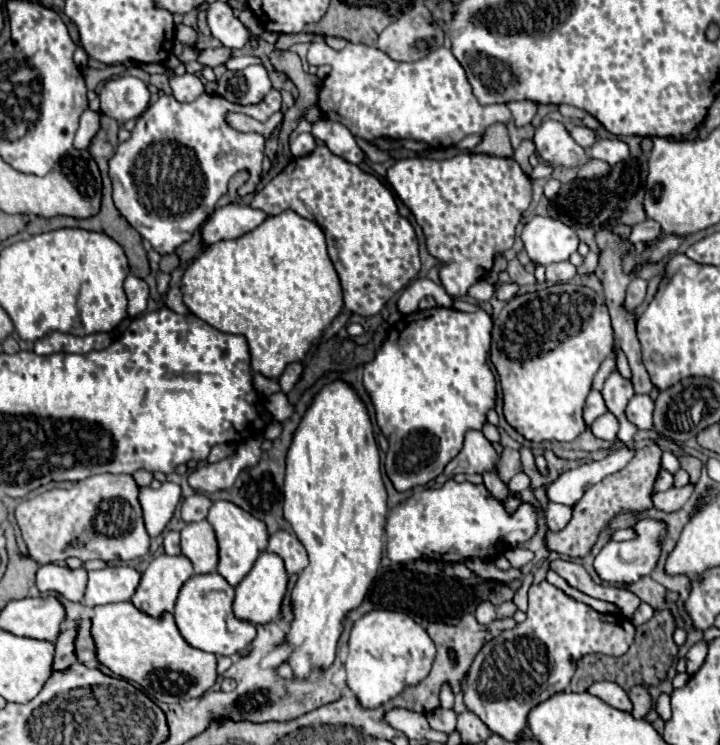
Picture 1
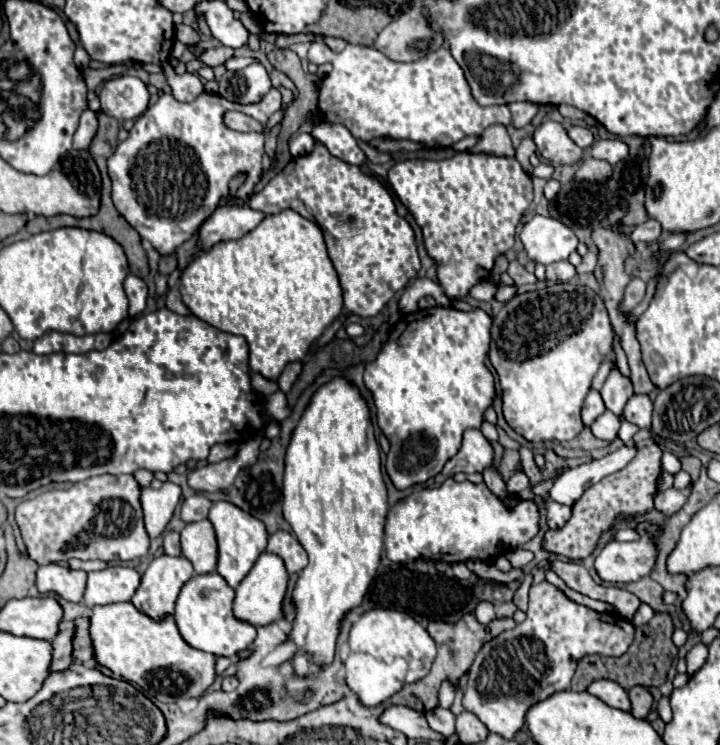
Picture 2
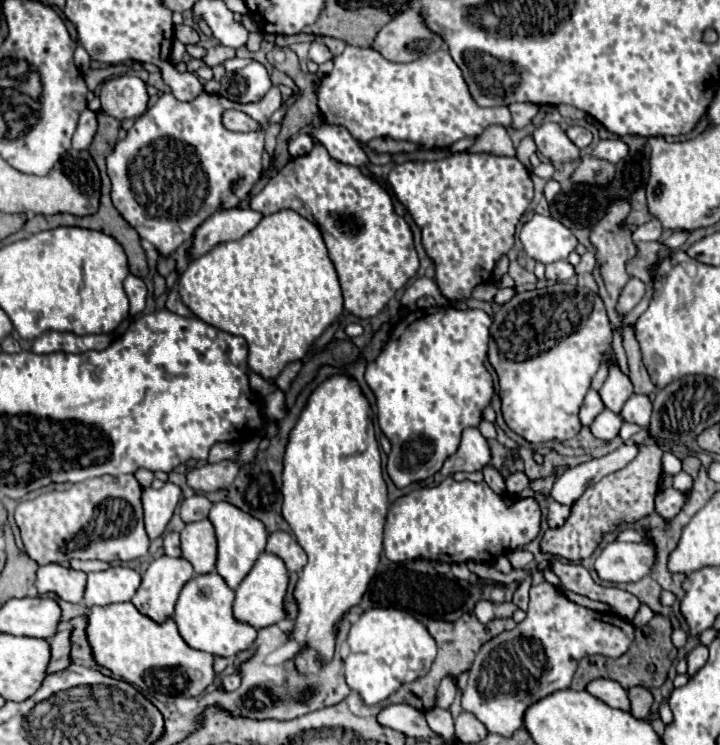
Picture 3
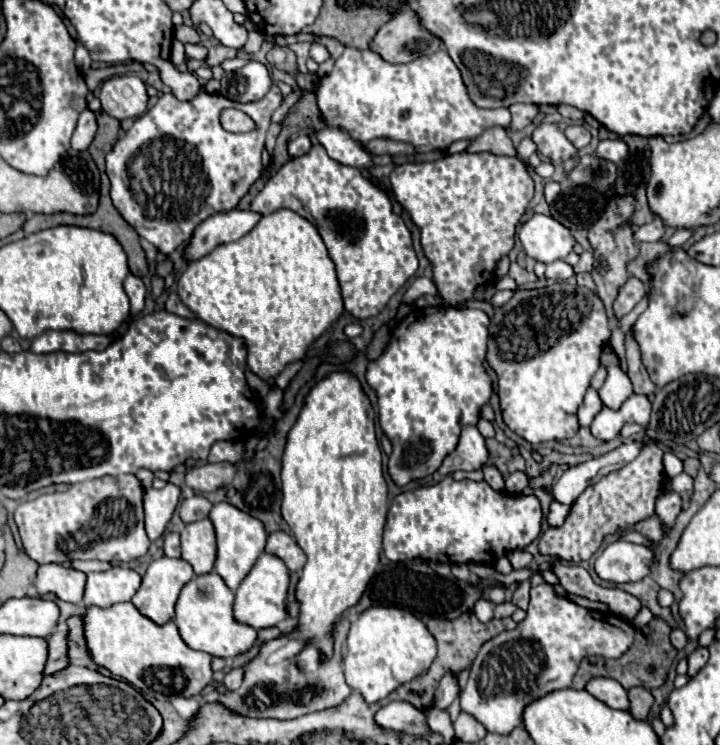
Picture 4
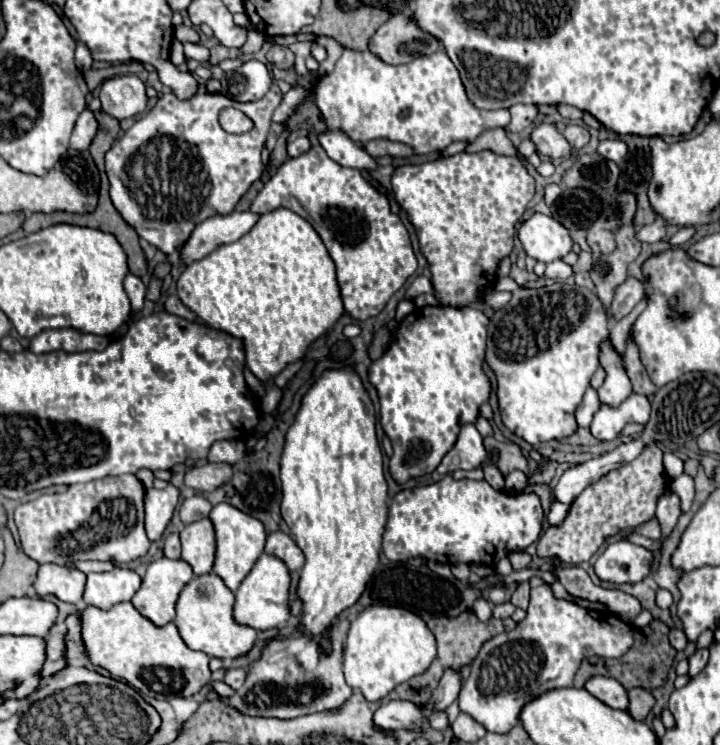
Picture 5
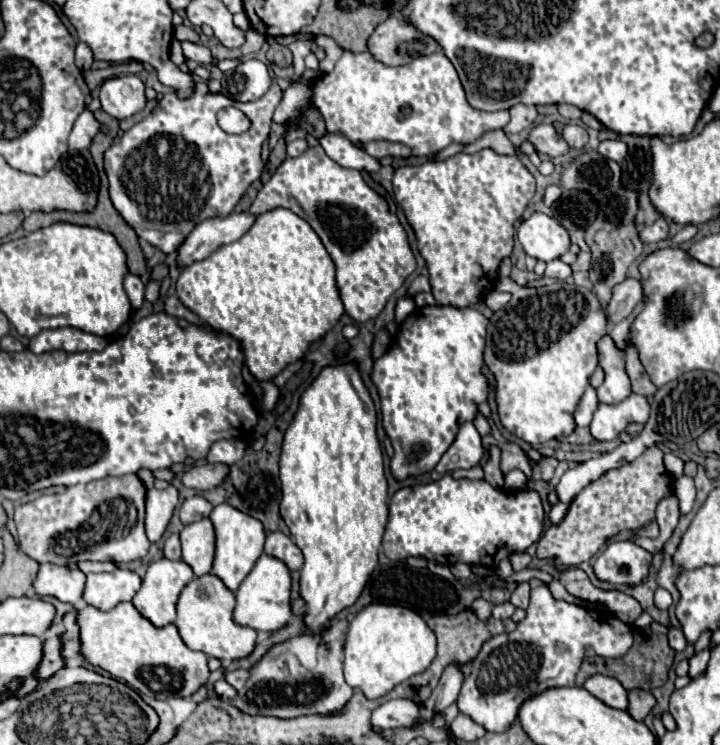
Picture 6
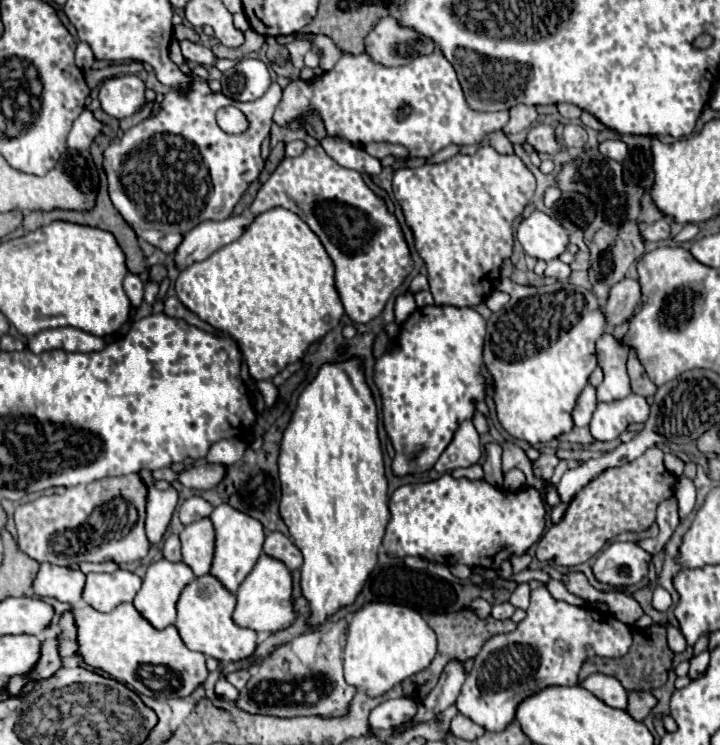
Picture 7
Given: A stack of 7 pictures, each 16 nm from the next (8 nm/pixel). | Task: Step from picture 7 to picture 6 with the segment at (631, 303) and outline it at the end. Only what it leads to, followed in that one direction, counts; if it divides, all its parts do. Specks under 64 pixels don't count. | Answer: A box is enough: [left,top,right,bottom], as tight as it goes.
[606,278,644,322]

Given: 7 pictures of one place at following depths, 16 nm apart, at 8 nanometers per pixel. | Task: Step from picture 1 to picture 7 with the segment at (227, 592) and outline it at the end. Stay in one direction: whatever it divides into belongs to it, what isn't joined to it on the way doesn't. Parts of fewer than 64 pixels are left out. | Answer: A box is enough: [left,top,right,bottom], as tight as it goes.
[176,576,256,662]

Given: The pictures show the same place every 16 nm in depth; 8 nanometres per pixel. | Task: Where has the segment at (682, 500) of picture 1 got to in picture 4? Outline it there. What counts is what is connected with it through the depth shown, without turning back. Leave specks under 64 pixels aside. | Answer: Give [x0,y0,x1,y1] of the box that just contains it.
[656,488,682,526]

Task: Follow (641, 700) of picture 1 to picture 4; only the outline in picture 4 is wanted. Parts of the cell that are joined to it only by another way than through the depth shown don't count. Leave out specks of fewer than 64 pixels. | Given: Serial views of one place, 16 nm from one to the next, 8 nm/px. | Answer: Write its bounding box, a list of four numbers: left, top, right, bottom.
[628,688,654,720]

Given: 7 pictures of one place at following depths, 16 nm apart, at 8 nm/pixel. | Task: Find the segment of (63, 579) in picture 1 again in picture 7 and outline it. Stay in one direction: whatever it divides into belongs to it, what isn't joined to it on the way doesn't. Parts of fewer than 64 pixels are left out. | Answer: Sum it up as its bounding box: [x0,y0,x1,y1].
[34,564,86,606]

